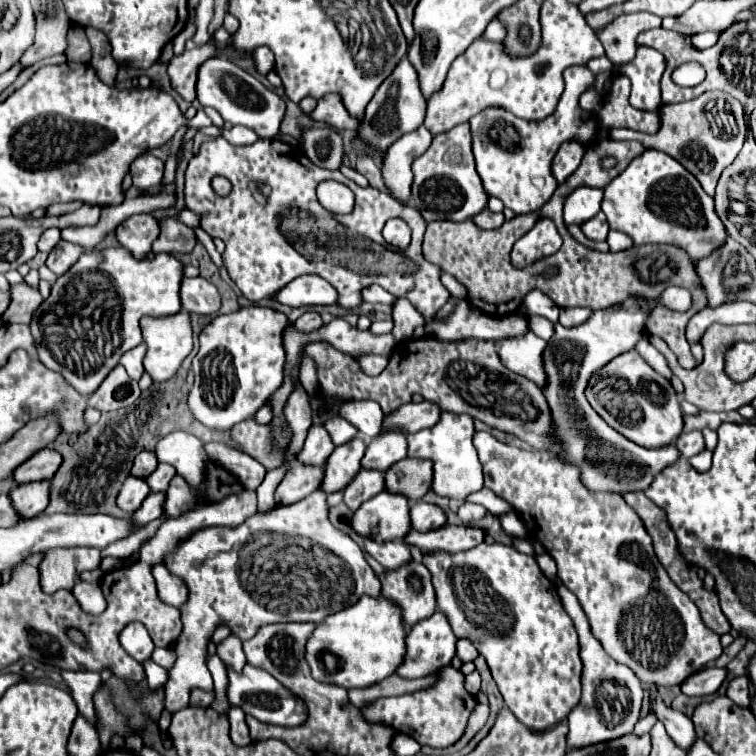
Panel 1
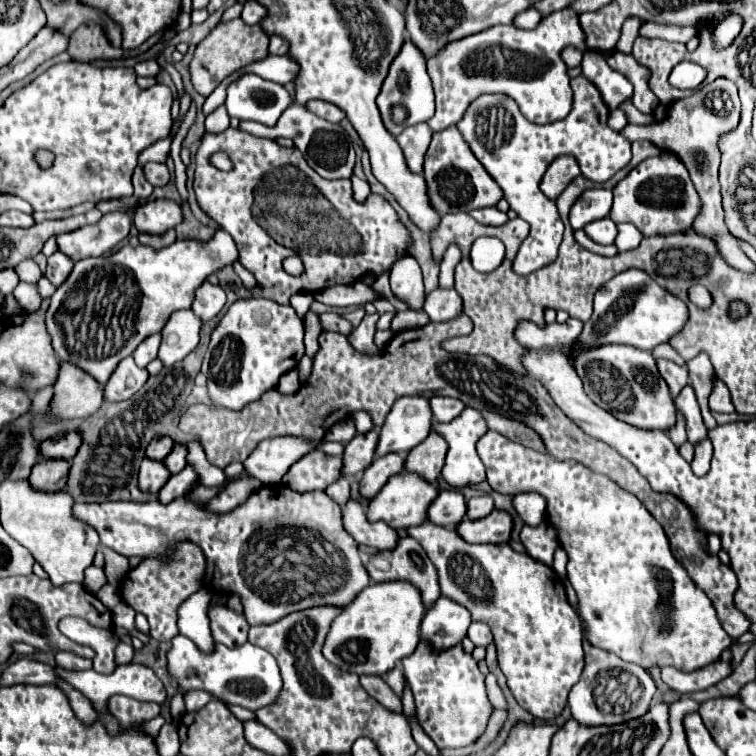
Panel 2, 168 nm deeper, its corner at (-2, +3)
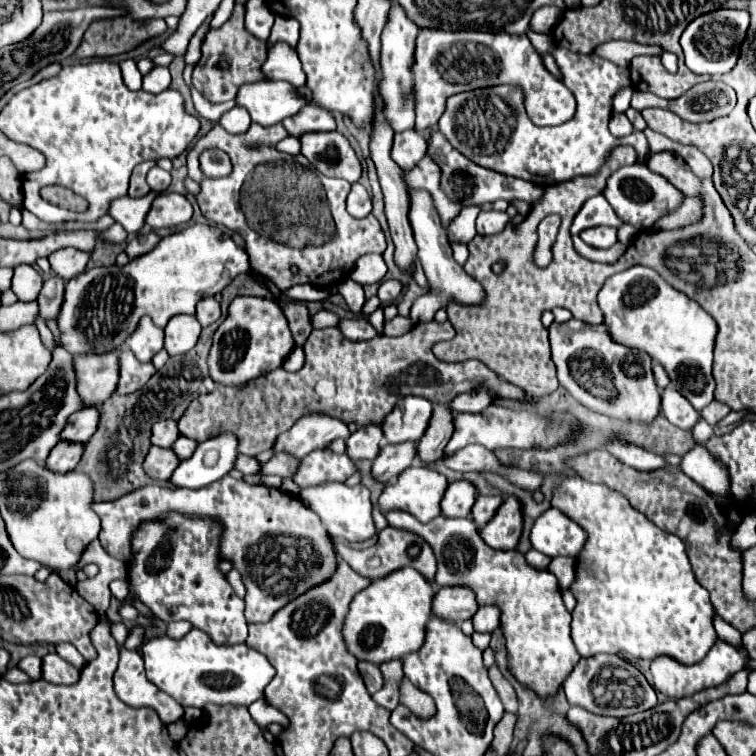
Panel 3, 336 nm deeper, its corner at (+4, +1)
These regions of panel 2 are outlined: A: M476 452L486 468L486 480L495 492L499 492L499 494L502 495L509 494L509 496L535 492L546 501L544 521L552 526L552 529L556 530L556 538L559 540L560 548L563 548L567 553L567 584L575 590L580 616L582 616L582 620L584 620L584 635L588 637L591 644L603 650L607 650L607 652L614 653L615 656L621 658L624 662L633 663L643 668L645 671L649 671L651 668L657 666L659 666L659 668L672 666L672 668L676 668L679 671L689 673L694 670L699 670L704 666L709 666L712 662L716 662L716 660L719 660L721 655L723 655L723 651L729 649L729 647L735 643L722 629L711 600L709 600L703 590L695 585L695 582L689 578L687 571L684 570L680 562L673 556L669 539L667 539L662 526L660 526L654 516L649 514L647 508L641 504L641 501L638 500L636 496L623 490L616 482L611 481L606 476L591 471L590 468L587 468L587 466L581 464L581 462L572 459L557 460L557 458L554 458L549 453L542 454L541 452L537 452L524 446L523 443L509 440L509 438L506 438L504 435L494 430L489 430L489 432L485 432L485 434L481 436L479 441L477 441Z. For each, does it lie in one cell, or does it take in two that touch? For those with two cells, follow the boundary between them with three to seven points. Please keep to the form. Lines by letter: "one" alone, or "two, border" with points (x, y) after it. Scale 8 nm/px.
A: one

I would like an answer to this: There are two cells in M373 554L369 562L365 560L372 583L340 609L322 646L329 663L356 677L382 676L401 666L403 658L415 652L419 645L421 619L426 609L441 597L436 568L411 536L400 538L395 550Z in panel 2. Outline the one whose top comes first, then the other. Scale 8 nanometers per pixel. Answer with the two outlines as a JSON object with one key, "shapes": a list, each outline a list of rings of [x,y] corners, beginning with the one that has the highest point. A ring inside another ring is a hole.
{"shapes":[[[[407,535],[400,538],[395,550],[373,552],[375,556],[371,556],[365,560],[365,565],[372,583],[383,583],[393,581],[408,582],[415,586],[416,591],[420,592],[421,601],[425,609],[435,604],[436,600],[441,597],[440,586],[438,584],[438,576],[433,563],[424,553],[423,547],[416,540]]],[[[408,582],[371,583],[363,588],[331,622],[322,646],[325,659],[346,673],[382,676],[415,652],[420,641],[421,619],[426,609],[420,592]]]]}

